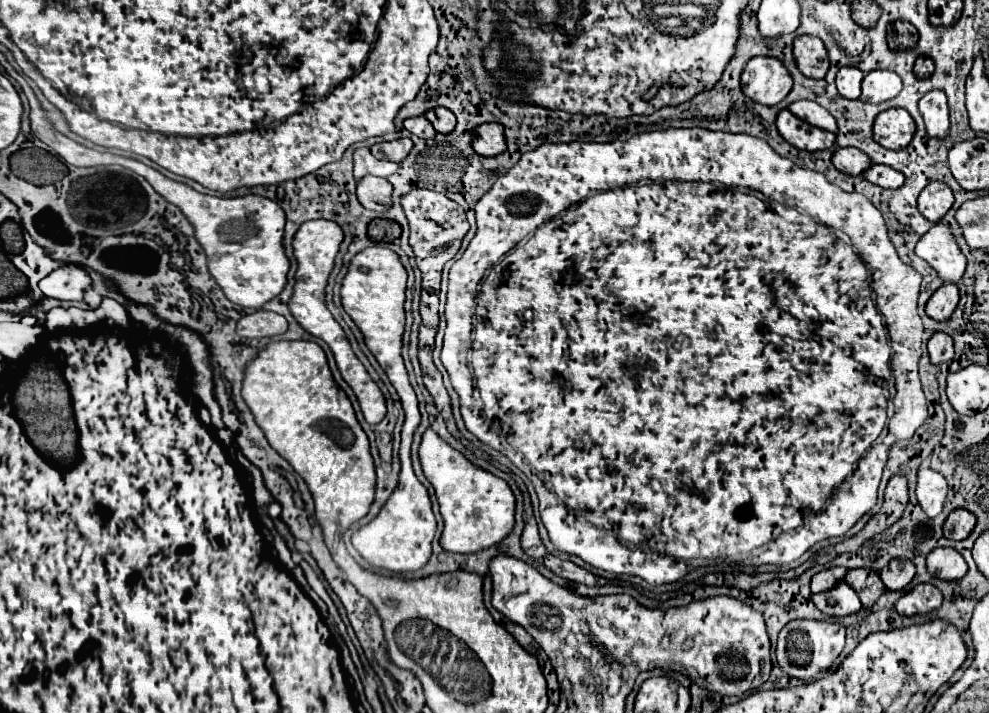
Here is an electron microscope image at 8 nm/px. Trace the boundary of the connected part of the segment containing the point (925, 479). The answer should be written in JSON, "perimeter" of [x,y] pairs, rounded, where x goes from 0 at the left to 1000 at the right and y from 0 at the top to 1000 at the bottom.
{"perimeter":[[[934,654],[928,659],[928,682],[926,682],[926,698],[932,710],[932,715],[940,724],[940,727],[946,727],[952,712],[954,712],[954,701],[957,701],[957,690],[959,690],[959,679],[957,679],[957,670]]]}

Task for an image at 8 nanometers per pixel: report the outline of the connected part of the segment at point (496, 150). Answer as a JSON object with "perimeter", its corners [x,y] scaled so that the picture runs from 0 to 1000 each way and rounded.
{"perimeter":[[[506,171],[485,174],[479,185],[479,210],[485,219],[504,219],[512,210],[512,191],[510,177]]]}

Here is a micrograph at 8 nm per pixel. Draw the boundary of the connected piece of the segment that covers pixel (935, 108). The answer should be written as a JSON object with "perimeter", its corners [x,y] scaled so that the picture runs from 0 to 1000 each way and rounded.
{"perimeter":[[[942,126],[934,132],[928,143],[930,160],[936,174],[936,185],[942,194],[954,194],[959,191],[959,146],[957,146],[957,132],[952,126]]]}

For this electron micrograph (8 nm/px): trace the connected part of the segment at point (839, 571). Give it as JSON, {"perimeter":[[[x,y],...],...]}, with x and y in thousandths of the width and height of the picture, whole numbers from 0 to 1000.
{"perimeter":[[[839,797],[839,799],[827,802],[827,805],[821,811],[821,830],[827,833],[827,830],[835,830],[835,827],[843,825],[847,816],[853,813],[855,802],[857,802],[855,797]]]}

